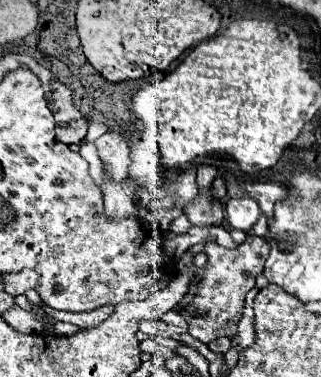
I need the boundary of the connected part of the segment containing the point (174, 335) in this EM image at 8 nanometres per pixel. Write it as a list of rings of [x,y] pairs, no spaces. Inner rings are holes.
[[[141,321],[139,327],[149,337],[171,337],[171,339],[177,339],[177,341],[181,341],[181,335],[187,333],[185,329],[175,327],[175,325],[167,325],[163,321]]]

